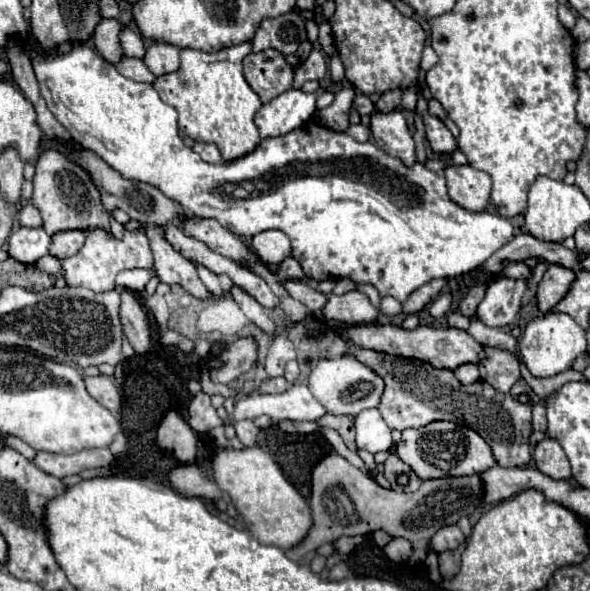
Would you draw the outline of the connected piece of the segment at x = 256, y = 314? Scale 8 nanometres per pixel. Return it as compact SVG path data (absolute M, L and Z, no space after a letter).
M232 286L232 296L234 296L234 300L238 302L238 306L242 308L242 312L246 314L246 318L248 318L250 322L254 322L256 326L260 326L268 336L274 336L274 334L276 334L276 326L274 326L274 322L270 320L268 312L266 312L250 294L242 292L238 286Z

